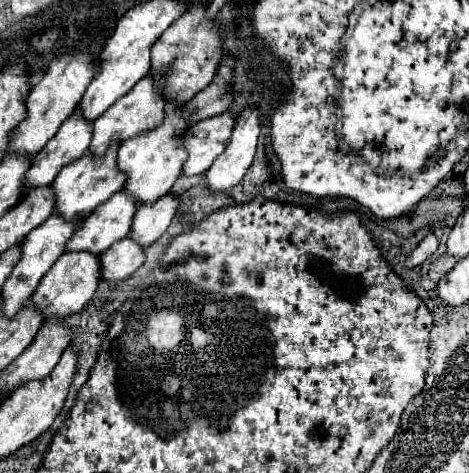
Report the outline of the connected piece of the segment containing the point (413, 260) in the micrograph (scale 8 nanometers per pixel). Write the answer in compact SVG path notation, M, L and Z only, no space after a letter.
M427 235L419 245L417 249L405 259L405 269L415 269L419 267L423 261L427 261L435 251L437 251L439 243L437 243L437 237L435 235Z

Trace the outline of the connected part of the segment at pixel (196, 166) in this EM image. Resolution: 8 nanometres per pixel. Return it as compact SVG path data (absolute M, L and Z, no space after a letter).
M231 113L215 115L193 125L183 137L187 161L183 163L181 175L201 175L205 173L217 155L225 149L225 143L235 127Z

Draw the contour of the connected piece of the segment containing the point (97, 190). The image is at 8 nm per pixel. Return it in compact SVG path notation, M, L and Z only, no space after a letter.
M113 147L113 151L109 151L109 159L101 159L101 163L89 163L89 159L85 159L83 155L81 159L61 169L61 173L51 183L53 197L55 197L55 213L59 217L63 217L65 221L87 219L101 203L105 203L111 195L121 191L121 175L113 171L113 163L117 157L115 151L117 147Z

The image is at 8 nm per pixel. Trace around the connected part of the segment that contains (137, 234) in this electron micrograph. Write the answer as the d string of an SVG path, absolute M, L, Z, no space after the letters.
M171 193L163 195L153 207L139 207L133 217L129 239L133 239L141 247L153 245L169 227L177 207L179 201Z

